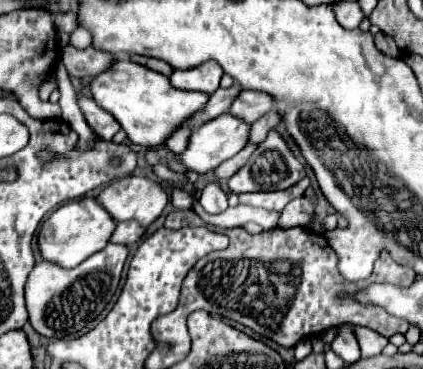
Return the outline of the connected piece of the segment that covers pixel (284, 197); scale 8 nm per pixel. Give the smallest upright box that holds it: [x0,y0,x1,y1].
[239,177,309,211]

